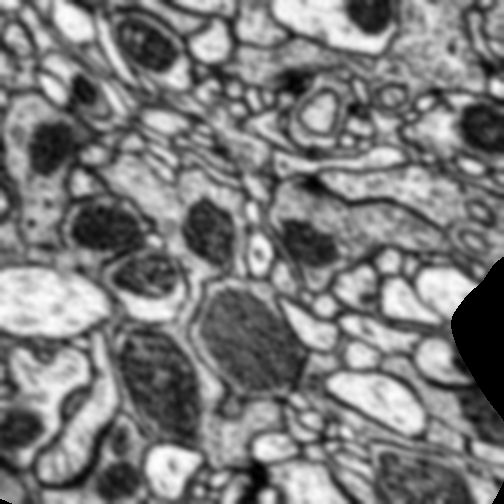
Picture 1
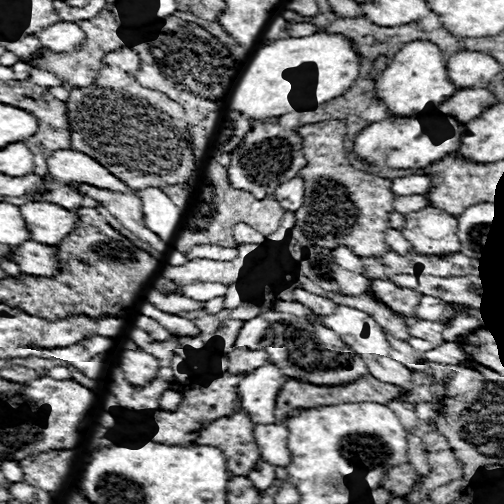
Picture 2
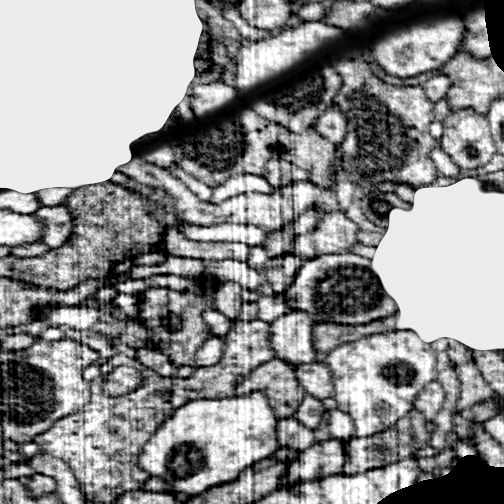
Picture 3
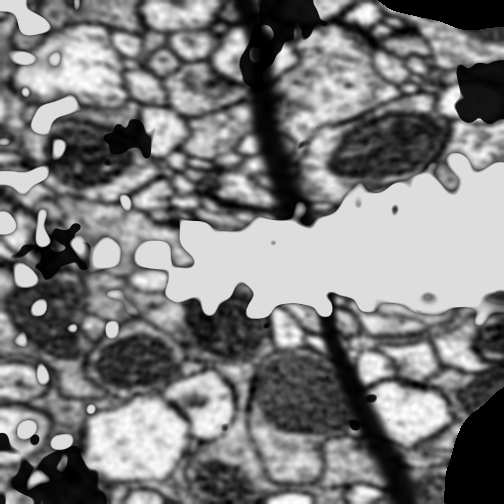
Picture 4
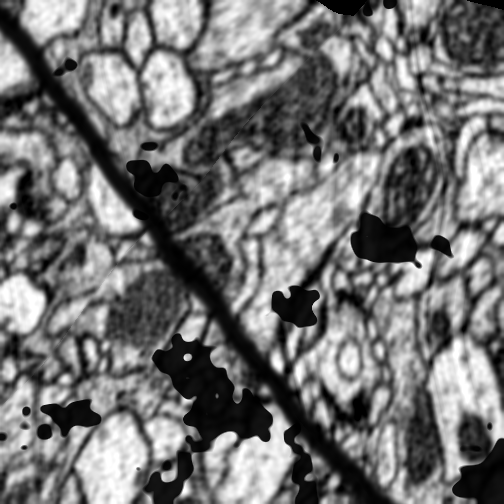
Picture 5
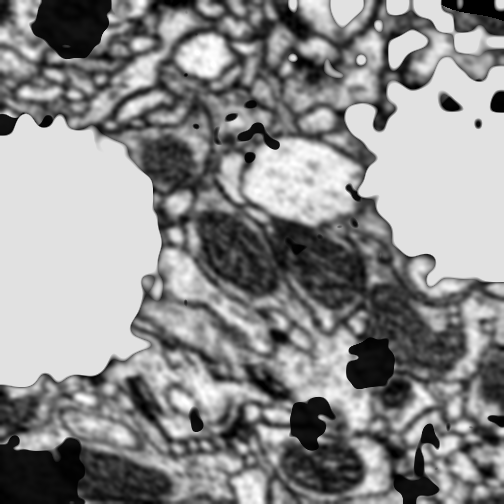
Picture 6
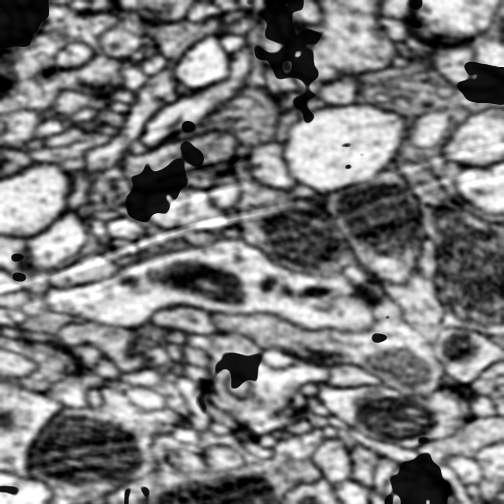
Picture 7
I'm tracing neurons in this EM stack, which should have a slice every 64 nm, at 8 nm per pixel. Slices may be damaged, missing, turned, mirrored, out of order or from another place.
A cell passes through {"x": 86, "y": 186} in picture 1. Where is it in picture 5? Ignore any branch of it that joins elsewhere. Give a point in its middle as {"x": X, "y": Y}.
{"x": 245, "y": 156}

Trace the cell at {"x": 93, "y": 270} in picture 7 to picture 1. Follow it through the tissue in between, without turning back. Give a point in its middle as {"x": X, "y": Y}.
{"x": 396, "y": 298}

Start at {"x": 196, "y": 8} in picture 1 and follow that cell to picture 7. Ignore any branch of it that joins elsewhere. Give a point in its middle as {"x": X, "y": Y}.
{"x": 357, "y": 500}

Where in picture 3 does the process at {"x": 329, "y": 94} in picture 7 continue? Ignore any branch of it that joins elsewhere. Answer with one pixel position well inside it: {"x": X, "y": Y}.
{"x": 267, "y": 10}

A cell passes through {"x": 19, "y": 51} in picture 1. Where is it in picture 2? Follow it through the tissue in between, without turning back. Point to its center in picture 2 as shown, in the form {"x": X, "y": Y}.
{"x": 401, "y": 302}

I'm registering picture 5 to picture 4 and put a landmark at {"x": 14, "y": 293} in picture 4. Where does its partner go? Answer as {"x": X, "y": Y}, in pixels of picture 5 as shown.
{"x": 323, "y": 74}

